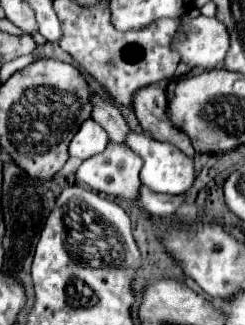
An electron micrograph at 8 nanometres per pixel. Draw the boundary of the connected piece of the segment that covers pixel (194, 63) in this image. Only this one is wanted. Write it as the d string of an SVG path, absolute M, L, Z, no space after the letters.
M185 18L181 20L171 46L185 66L213 70L223 64L229 48L229 34L223 22L217 18Z

